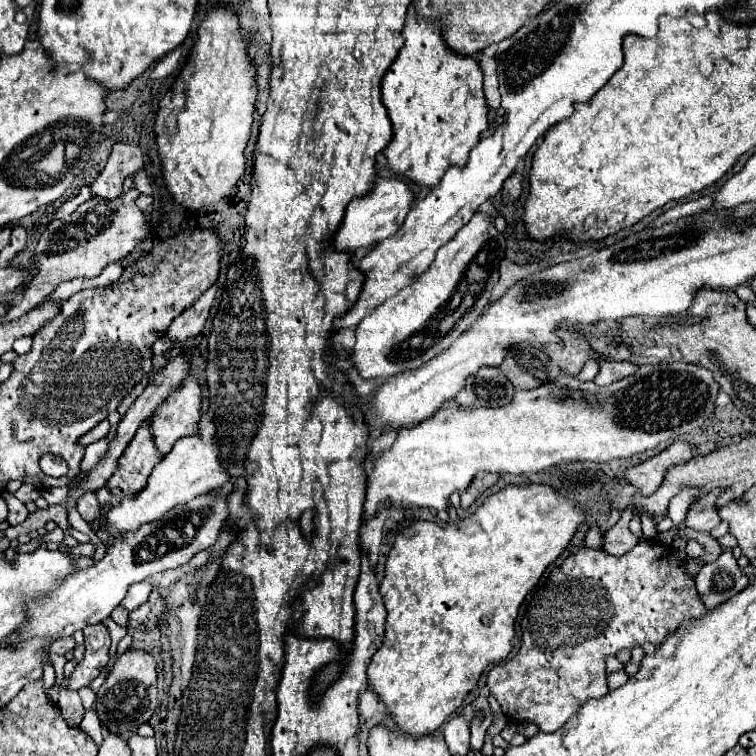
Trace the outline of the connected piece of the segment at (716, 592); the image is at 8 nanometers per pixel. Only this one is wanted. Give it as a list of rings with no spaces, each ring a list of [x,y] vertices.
[[[725,551],[717,561],[703,565],[695,577],[699,599],[709,611],[713,611],[717,605],[725,603],[733,595],[741,593],[747,585],[749,579],[739,571],[731,551]]]

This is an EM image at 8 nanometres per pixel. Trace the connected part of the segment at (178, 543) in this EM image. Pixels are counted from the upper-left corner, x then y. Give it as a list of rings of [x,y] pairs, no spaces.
[[[215,493],[195,497],[191,503],[171,509],[163,519],[155,523],[143,525],[135,533],[127,533],[123,539],[115,539],[109,543],[107,555],[89,569],[75,571],[69,575],[49,599],[39,603],[27,601],[29,607],[29,623],[19,629],[19,637],[11,635],[7,641],[15,645],[19,641],[31,637],[47,637],[51,641],[59,637],[69,637],[75,631],[85,629],[87,625],[97,625],[111,615],[111,611],[123,601],[127,587],[131,583],[143,581],[155,573],[175,569],[185,565],[195,553],[211,547],[217,541],[221,527],[229,517],[227,499]]]

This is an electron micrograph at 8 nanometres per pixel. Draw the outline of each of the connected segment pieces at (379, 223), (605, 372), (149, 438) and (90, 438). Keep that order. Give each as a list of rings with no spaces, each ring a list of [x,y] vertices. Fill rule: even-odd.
[[[397,177],[379,179],[369,195],[365,195],[361,199],[353,199],[353,203],[347,207],[343,225],[339,227],[339,231],[333,237],[335,249],[355,251],[359,247],[379,243],[379,241],[387,239],[389,235],[395,235],[401,229],[407,213],[411,211],[413,201],[415,201],[415,193],[409,189],[409,185],[405,181],[401,181]]]
[[[603,361],[601,363],[601,371],[597,373],[597,377],[593,379],[597,385],[611,385],[627,375],[633,375],[635,371],[639,371],[639,365],[633,365],[633,363],[609,363],[609,361]]]
[[[143,421],[137,429],[137,435],[129,443],[127,451],[119,459],[119,467],[113,477],[107,481],[111,493],[119,497],[127,497],[137,493],[145,487],[151,469],[163,459],[165,455],[159,453],[155,447],[155,437],[151,433],[151,421]]]
[[[105,419],[105,421],[101,421],[97,427],[93,427],[89,433],[85,433],[83,437],[81,437],[81,443],[83,445],[89,445],[89,443],[95,443],[95,441],[99,441],[99,439],[103,439],[105,435],[107,435],[107,431],[109,431],[109,421]]]

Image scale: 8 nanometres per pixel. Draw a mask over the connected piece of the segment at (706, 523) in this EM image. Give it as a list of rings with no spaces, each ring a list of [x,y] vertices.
[[[713,491],[689,507],[687,519],[685,519],[685,525],[689,529],[709,533],[711,529],[715,529],[721,523],[719,515],[717,515],[717,507],[715,507],[715,497],[717,497],[717,493]]]

